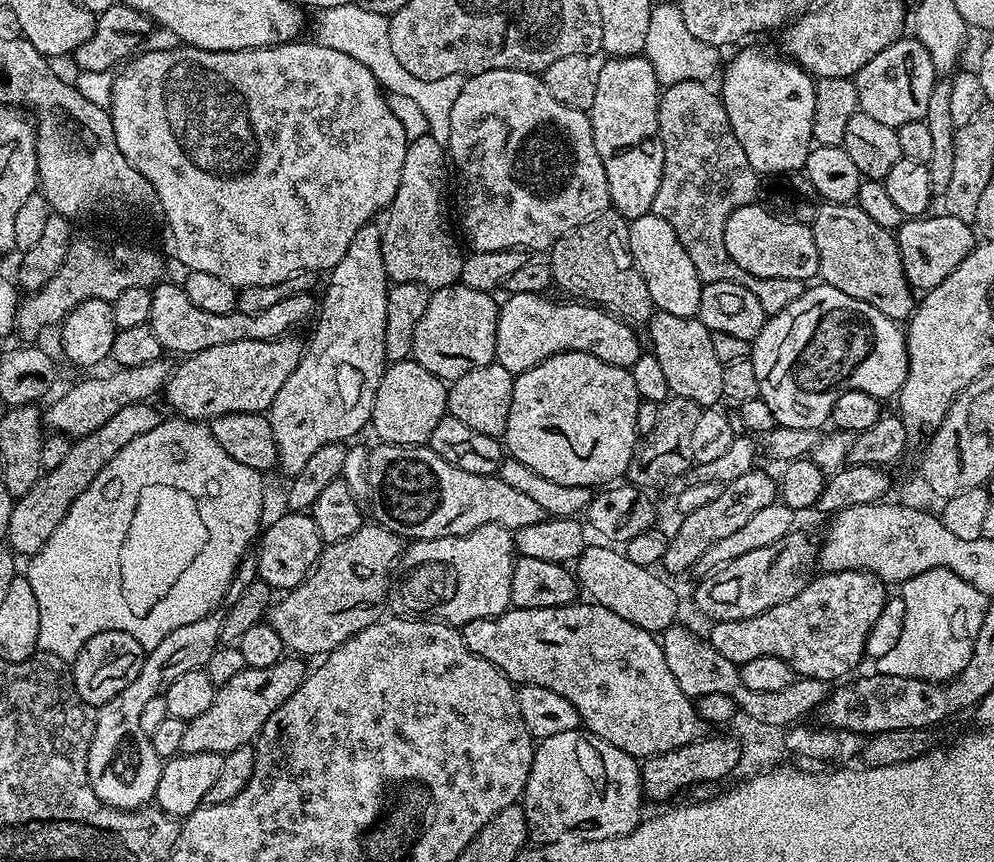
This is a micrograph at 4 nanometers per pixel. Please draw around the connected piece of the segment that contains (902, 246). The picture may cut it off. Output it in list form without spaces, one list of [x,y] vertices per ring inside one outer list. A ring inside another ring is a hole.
[[[947,214],[932,215],[905,219],[894,232],[902,260],[902,270],[909,285],[916,290],[933,288],[946,278],[950,278],[950,274],[954,274],[954,270],[958,270],[958,266],[966,262],[966,258],[978,243],[973,225],[962,222],[962,218],[954,218]]]

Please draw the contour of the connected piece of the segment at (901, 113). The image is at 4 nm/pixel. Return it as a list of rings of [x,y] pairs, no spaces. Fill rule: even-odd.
[[[915,38],[895,40],[882,54],[874,54],[862,70],[855,74],[858,90],[859,111],[870,114],[877,122],[898,129],[906,122],[922,120],[926,114],[926,105],[930,102],[930,90],[934,90],[938,73],[926,46]]]

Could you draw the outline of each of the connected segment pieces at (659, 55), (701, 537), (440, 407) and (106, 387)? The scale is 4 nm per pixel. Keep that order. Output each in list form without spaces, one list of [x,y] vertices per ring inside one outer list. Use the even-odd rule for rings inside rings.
[[[657,3],[650,14],[650,27],[646,33],[646,46],[643,55],[648,57],[650,66],[654,66],[654,74],[657,82],[662,86],[677,84],[678,82],[690,82],[691,80],[707,81],[707,76],[717,75],[721,67],[721,49],[710,46],[694,34],[690,34],[686,22],[682,22],[679,3]]]
[[[753,470],[742,474],[742,478],[734,478],[734,482],[721,487],[718,498],[714,498],[714,502],[706,502],[706,506],[687,513],[681,519],[684,521],[677,526],[676,533],[674,531],[671,533],[666,546],[666,554],[662,561],[665,573],[684,572],[687,568],[695,569],[702,554],[706,554],[706,550],[710,550],[710,546],[722,542],[722,538],[727,538],[730,534],[735,534],[741,526],[746,526],[746,522],[750,522],[750,517],[758,514],[758,510],[777,503],[777,481],[773,477],[771,480],[766,473],[760,471]]]
[[[407,359],[389,363],[378,382],[372,407],[371,431],[376,431],[376,440],[382,444],[398,446],[427,445],[434,426],[448,411],[449,385],[440,380],[417,360]]]
[[[161,358],[146,362],[143,366],[117,367],[109,376],[92,376],[89,380],[80,380],[73,388],[68,388],[52,405],[46,408],[46,424],[53,433],[60,433],[69,438],[79,438],[94,434],[98,426],[110,422],[118,410],[131,404],[143,404],[151,401],[152,396],[163,393],[168,380],[172,377],[173,365]]]

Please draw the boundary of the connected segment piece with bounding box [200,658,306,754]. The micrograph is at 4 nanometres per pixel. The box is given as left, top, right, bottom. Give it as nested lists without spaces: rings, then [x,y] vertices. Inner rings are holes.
[[[300,658],[290,660],[265,668],[245,668],[226,682],[228,704],[220,704],[220,708],[204,720],[204,728],[200,728],[200,748],[221,754],[235,752],[236,740],[240,740],[240,736],[248,736],[248,732],[252,732],[252,724],[266,726],[266,718],[270,718],[270,714],[274,714],[274,710],[278,710],[278,706],[282,706],[282,702],[286,702],[286,698],[290,698],[290,694],[294,694],[294,690],[300,688],[304,681],[305,661]]]

